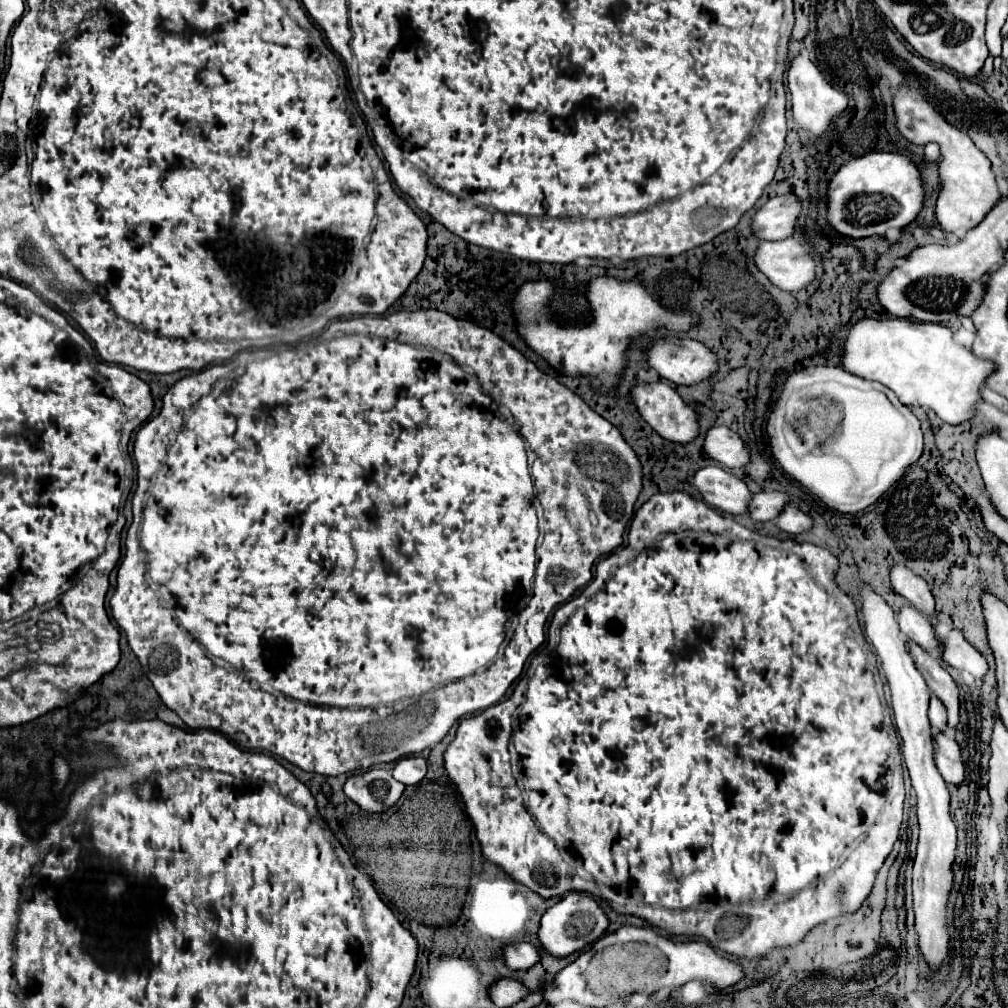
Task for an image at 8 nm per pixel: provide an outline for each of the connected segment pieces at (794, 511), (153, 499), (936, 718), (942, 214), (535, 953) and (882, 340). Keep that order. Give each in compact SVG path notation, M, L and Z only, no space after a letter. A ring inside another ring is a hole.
M795 505L785 507L783 513L775 519L775 523L777 523L777 527L781 527L781 531L791 533L791 535L805 533L805 531L809 531L813 527L813 519Z
M429 309L429 311L399 311L399 313L393 313L393 315L389 315L389 317L385 317L385 319L383 319L383 316L379 316L379 317L372 317L372 316L367 316L367 315L364 315L364 316L356 316L356 317L353 317L353 318L349 318L349 319L337 319L337 320L334 320L334 321L332 321L332 322L330 322L330 323L329 323L329 325L328 325L328 329L326 329L326 328L325 328L325 330L324 330L324 331L323 331L323 333L322 333L322 334L321 334L321 335L320 335L320 336L318 336L318 337L316 337L316 338L311 338L311 339L310 339L310 340L308 340L308 341L302 341L302 340L303 340L303 337L301 337L301 339L299 339L299 341L295 341L295 339L273 339L273 337L269 337L269 327L265 327L265 329L263 329L263 327L257 327L257 329L253 329L253 325L251 325L251 327L247 327L247 323L241 323L241 325L245 325L245 327L243 327L243 333L239 333L239 331L241 331L241 329L239 329L239 327L235 327L235 329L233 329L233 331L235 331L235 333L233 333L233 337L231 337L231 341L241 341L241 343L247 343L247 341L249 341L249 343L247 343L247 345L245 345L245 349L243 349L243 351L239 351L239 353L240 353L240 355L239 355L239 353L235 353L235 358L234 358L234 360L232 360L232 361L231 361L231 363L229 363L229 362L228 362L228 364L226 364L226 363L224 363L224 364L221 364L221 365L213 365L213 366L211 366L211 367L208 367L208 368L206 368L206 367L205 367L205 369L204 369L204 370L203 370L203 371L199 371L199 373L195 373L195 375L189 375L189 377L185 377L185 379L181 379L181 381L179 381L179 383L175 383L175 385L173 385L173 387L171 387L171 389L169 389L169 391L167 391L167 395L165 395L165 397L163 397L163 409L161 409L161 413L159 413L159 415L157 415L157 417L155 417L155 419L151 419L151 421L149 421L149 423L147 423L147 425L143 425L143 427L141 427L141 429L139 429L139 433L137 433L137 437L135 437L135 443L133 443L133 457L135 457L135 463L136 463L136 482L137 482L137 483L136 483L136 485L137 485L137 488L136 488L136 490L135 490L135 492L134 492L134 495L133 495L133 499L132 499L132 509L133 509L133 510L132 510L132 511L133 511L133 522L132 522L132 524L131 524L131 526L130 526L130 528L129 528L129 530L128 530L128 533L127 533L127 538L126 538L126 541L125 541L125 549L126 549L126 552L125 552L125 554L124 554L124 556L123 556L123 558L122 558L122 560L121 560L121 565L119 565L119 577L117 577L117 589L115 589L115 595L113 595L113 597L111 597L111 613L113 613L113 619L115 619L115 621L117 621L117 625L119 625L119 627L121 627L121 631L125 631L125 635L127 635L127 643L129 643L129 647L131 647L131 649L133 649L133 653L135 653L135 655L137 655L137 659L139 659L139 663L141 663L141 667L143 667L143 671L145 671L145 675L147 675L147 677L149 677L149 679L151 679L151 683L153 683L153 687L155 687L155 689L157 689L157 693L159 693L159 697L161 697L161 699L163 699L163 703L165 703L165 705L167 705L167 707L169 707L169 709L173 709L173 711L175 711L175 713L177 713L177 715L179 715L179 717L181 717L181 719L183 719L183 721L185 721L185 723L187 723L187 725L189 725L189 727L191 727L191 729L211 729L211 731L219 731L219 733L223 733L223 735L225 735L225 737L229 737L229 739L231 739L231 741L233 741L233 743L235 743L235 745L239 745L239 747L241 747L241 749L245 749L245 751L257 751L257 749L261 749L261 751L271 751L271 753L275 753L275 755L279 755L279 757L283 757L283 759L287 759L287 761L289 761L289 763L293 763L293 765L297 765L297 767L299 767L299 769L303 769L303 771L313 771L313 773L321 773L321 775L341 775L341 773L351 773L351 771L357 771L357 769L369 769L369 767L373 767L373 765L375 765L375 763L395 763L395 761L399 761L399 759L401 759L401 757L407 757L407 755L417 755L417 753L421 753L421 751L423 751L423 749L427 749L427 747L433 747L433 745L435 745L435 743L439 743L439 741L441 741L441 739L443 739L443 737L445 737L445 735L447 735L447 731L449 731L449 729L451 729L451 727L453 727L453 725L455 725L455 721L459 721L459 719L461 719L461 717L463 717L463 715L471 715L471 713L477 713L477 711L483 711L483 709L487 709L487 707L491 707L491 705L495 705L495 703L497 703L497 701L499 701L499 699L501 699L501 697L503 697L503 695L505 695L505 693L507 693L507 689L509 689L509 687L511 687L511 683L513 683L513 681L515 681L515 679L517 679L517 677L519 677L519 675L521 675L521 671L523 671L523 665L525 665L525 661L527 661L527 657L529 657L529 655L531 655L531 653L533 653L533 651L535 651L535 649L537 649L537 647L539 647L539 645L541 645L541 643L543 643L543 639L545 639L545 635L543 635L543 629L545 629L545 623L547 623L547 617L549 617L549 615L551 615L551 613L553 613L553 609L555 609L555 607L557 607L557 605L561 605L561 603L565 603L565 601L567 601L567 599L571 599L571 595L573 595L573 593L575 593L575 591L577 591L577 589L581 589L581 587L585 587L585 585L587 585L587 584L585 584L585 580L590 580L590 579L591 579L591 578L592 578L592 574L591 574L591 568L592 568L592 567L593 567L593 565L594 565L594 563L595 563L595 560L597 560L597 559L599 559L599 557L601 557L601 555L607 555L607 553L611 553L611 551L613 551L613 549L617 549L617 547L619 547L619 545L621 545L621 543L623 543L623 533L625 533L625 527L627 527L627 525L629 525L629 521L631 521L631 517L633 517L633 509L635 509L635 501L637 501L637 497L639 497L639 493L641 493L641 487L643 487L643 467L641 467L641 461L639 461L639 459L637 459L637 455L635 455L635 453L633 453L633 449L631 449L631 447L629 447L629 445L627 445L627 443L625 443L625 439L623 439L623 437L621 437L621 433L619 433L619 429L617 429L617 427L613 427L613 425L611 425L611 423L609 423L609 421L605 421L605 419L603 419L603 417L601 417L601 415L599 415L599 413L595 413L595 411L593 411L593 409L589 409L589 407L587 407L587 403L585 403L585 401L583 401L583 399L581 399L581 397L579 397L579 395L575 395L575 393L573 393L573 391L571 391L571 389L567 389L567 387L565 387L565 385L561 385L561 383L559 383L559 381L557 381L557 379L555 379L555 377L551 377L551 375L547 375L547 373L543 373L543 371L539 371L539 369L537 369L537 367L535 367L535 365L533 365L533 363L531 363L531 361L529 361L529 359L525 359L525 357L523 357L523 355L521 355L521 353L519 353L519 351L517 351L517 349L513 349L513 347L511 347L511 345L509 345L509 343L507 343L507 341L505 341L505 339L501 339L501 337L499 337L499 335L495 335L495 333L493 333L493 331L489 331L489 329L485 329L485 327L479 327L479 325L475 325L475 323L471 323L471 321L465 321L465 319L455 319L455 317L451 317L451 315L447 315L447 313L441 313L441 311L437 311L437 309ZM451 557L453 557L453 559L455 559L455 561L453 561L453 563L451 563L451 565L447 565L447 563L449 563L449 559L451 559ZM515 615L517 615L517 625L515 625L515 629L513 629L513 639L511 639L511 637L512 637L512 636L511 636L511 633L507 633L507 631L509 631L509 629L511 629L511 623L513 623L513 619L515 619ZM499 649L501 649L501 650L503 650L503 651L504 651L504 650L505 650L505 653L503 653L503 657L497 657L497 659L495 659L495 655L497 655L497 651L499 651ZM375 725L377 725L377 727L379 727L379 729L383 729L383 749L381 749L381 751L379 751L379 749L377 749L377 751L373 751L373 747L369 747L369 743L373 743L373 741L371 741L371 731L375 731L375 729L377 729L377 727L375 727Z
M935 695L931 697L931 703L929 703L929 721L931 721L933 729L939 729L939 731L947 729L947 711L945 711L945 705Z
M899 91L893 93L893 107L897 115L897 127L903 137L915 145L927 145L931 141L941 145L941 195L937 199L937 221L945 231L969 231L981 223L981 219L1001 201L995 175L989 159L973 145L971 137L949 125L939 111L935 111L919 93Z
M515 943L503 949L503 957L507 967L511 969L529 969L537 961L541 961L541 951L531 943Z
M863 319L849 331L843 369L883 383L907 407L929 407L945 423L961 425L975 417L977 403L981 401L979 391L995 371L995 363L979 359L971 349L955 343L951 329L945 325L913 319Z

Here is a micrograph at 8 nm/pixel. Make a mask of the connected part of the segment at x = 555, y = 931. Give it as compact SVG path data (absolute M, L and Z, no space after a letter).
M569 893L559 903L549 907L547 913L541 917L539 939L547 953L551 953L555 957L567 957L575 951L585 949L587 945L595 943L597 939L601 939L601 935L605 935L607 927L609 927L609 919L593 897L587 897L583 893Z

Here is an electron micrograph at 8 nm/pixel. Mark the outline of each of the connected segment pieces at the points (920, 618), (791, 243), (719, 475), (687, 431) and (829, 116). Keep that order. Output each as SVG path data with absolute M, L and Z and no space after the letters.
M903 607L901 613L897 615L897 623L901 633L907 635L911 643L917 643L927 653L941 653L941 643L935 637L933 625L925 613L913 607Z
M797 239L761 241L755 263L769 277L769 281L783 291L797 293L815 281L813 251Z
M713 465L699 469L691 477L691 485L695 485L703 501L707 501L715 509L731 515L749 513L749 497L753 497L753 493L741 477L725 471L723 467Z
M641 383L633 389L633 401L641 417L665 439L673 443L693 443L699 437L699 417L697 413L677 395L677 391L667 383Z
M803 53L793 59L789 69L789 91L791 91L791 111L795 121L811 135L811 137L823 137L837 115L841 115L847 109L847 95L833 85L827 83L825 75L809 61L809 57Z

